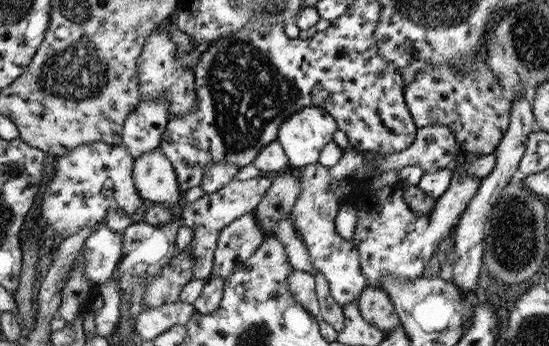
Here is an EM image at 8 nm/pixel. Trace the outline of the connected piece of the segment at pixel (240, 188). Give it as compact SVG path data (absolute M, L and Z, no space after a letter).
M266 174L249 178L248 180L232 180L228 185L214 193L205 193L202 198L195 202L185 202L182 205L180 217L181 225L190 226L194 230L194 237L191 239L193 245L194 280L208 280L213 268L214 252L217 248L217 239L220 230L232 223L235 219L248 214L260 203L262 196L272 185L274 177L268 177Z

